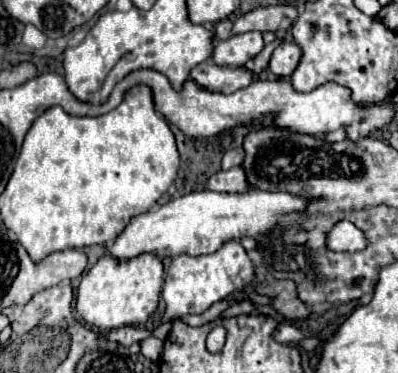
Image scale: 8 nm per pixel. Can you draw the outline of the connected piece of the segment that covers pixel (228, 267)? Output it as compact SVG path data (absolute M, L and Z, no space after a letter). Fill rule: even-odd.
M226 241L218 251L198 257L180 255L172 259L166 281L162 287L162 299L166 301L166 311L161 323L166 323L176 315L204 313L216 301L226 299L232 293L240 293L254 279L254 267L244 247L238 241Z

